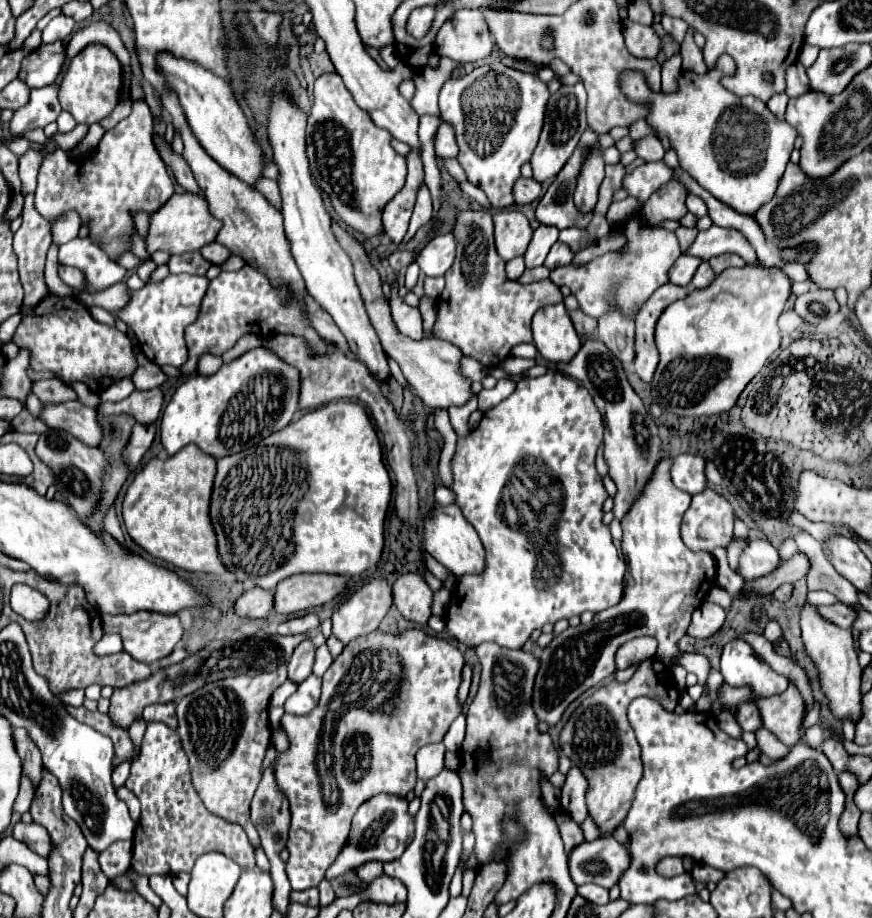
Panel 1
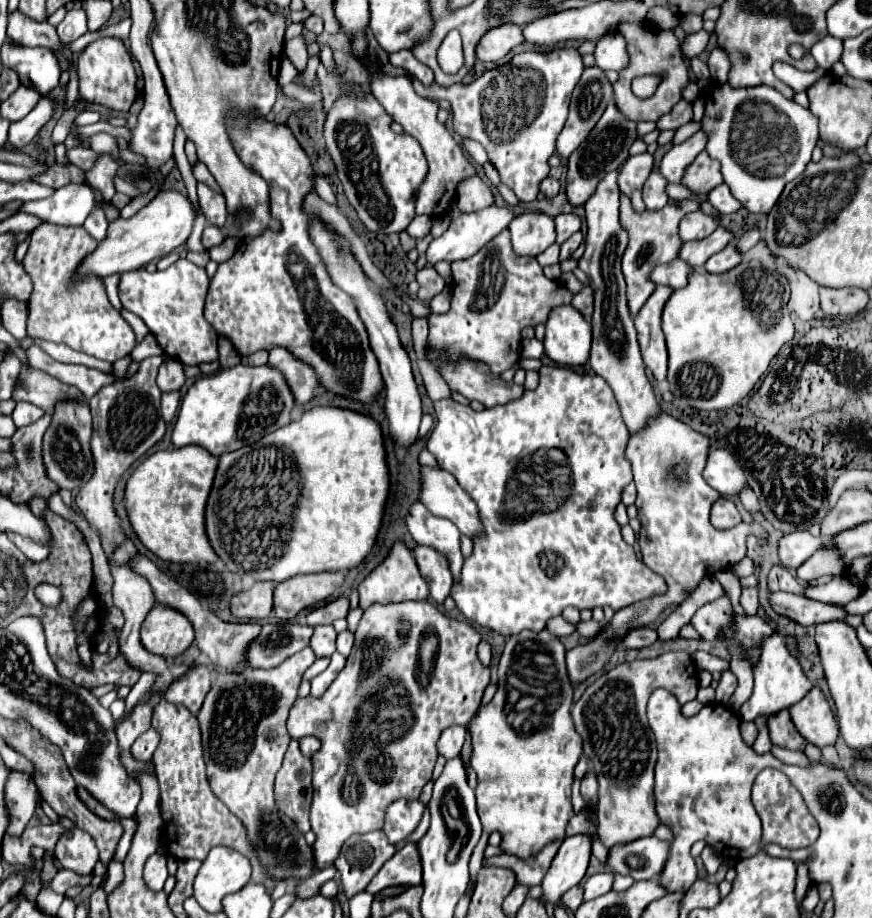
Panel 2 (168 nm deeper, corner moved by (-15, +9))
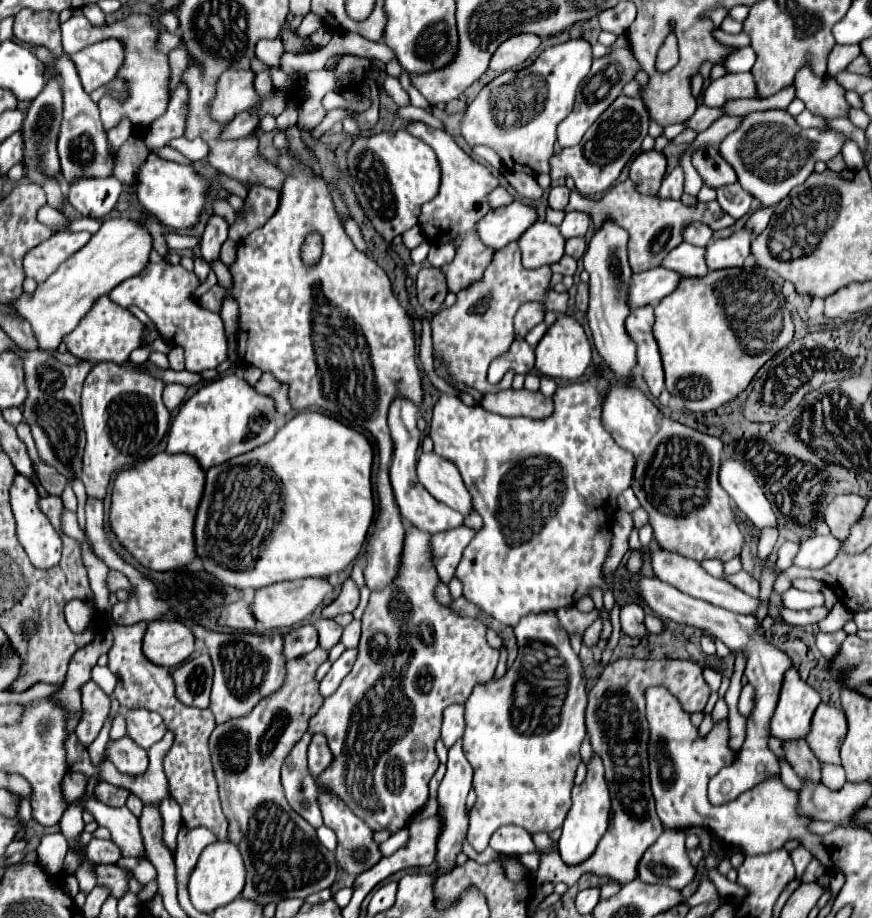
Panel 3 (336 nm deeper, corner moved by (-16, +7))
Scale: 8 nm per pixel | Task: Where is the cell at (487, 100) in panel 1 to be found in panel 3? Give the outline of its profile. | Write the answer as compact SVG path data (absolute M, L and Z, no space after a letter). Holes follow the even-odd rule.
M584 38L568 40L566 44L558 44L544 50L532 66L522 70L508 70L482 88L482 92L474 98L474 102L464 112L462 136L470 146L478 146L478 144L492 146L502 156L502 162L508 170L524 170L534 176L548 174L550 156L554 154L556 126L572 112L576 88L590 72L590 66L592 66L592 46Z

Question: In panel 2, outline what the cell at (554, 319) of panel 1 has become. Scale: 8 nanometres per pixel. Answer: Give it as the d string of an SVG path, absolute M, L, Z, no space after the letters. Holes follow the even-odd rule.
M571 306L551 310L545 324L545 352L561 366L579 366L589 360L591 324Z

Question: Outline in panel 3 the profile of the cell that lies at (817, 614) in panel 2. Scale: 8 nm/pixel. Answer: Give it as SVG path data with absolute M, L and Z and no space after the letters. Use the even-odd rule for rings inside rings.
M652 540L652 542L648 544L648 550L650 550L654 574L656 574L662 582L678 588L680 592L684 592L684 594L688 594L688 596L692 596L692 598L706 600L706 602L710 602L710 604L722 606L722 608L732 610L732 612L740 612L740 614L754 614L754 612L756 612L756 608L758 608L758 600L756 600L756 598L752 598L752 596L736 590L734 586L730 586L728 582L724 582L724 580L720 580L720 578L710 576L706 570L702 570L702 566L700 566L696 560L690 560L690 558L680 556L680 554L676 554L676 552L664 552L664 550L660 548L660 544L656 544L656 540Z

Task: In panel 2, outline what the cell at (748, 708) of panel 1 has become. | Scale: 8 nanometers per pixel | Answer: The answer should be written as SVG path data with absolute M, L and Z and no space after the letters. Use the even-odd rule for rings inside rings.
M781 710L779 714L773 714L769 718L769 736L771 736L773 744L779 744L789 750L803 750L803 746L805 746L805 740L795 730L787 710Z

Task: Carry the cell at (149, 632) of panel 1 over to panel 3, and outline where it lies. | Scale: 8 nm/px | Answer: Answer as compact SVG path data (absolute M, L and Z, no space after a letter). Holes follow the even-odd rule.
M152 620L146 628L142 650L152 664L172 668L194 652L194 634L180 620Z

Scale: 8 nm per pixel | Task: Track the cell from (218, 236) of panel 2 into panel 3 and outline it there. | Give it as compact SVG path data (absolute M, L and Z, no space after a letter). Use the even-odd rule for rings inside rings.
M162 232L166 238L166 244L172 250L182 250L182 248L194 248L198 244L196 236L186 236L186 234L178 234L178 232Z

